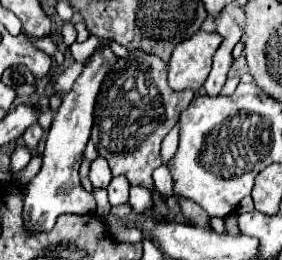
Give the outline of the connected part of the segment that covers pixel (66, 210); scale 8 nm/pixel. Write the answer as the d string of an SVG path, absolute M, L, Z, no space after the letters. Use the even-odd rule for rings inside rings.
M102 48L90 56L90 64L84 68L80 78L76 80L74 88L66 98L62 100L62 106L54 114L54 122L50 126L50 132L46 136L46 150L44 150L44 162L38 176L34 176L28 184L28 192L24 198L24 220L28 226L36 232L50 230L56 224L56 218L60 214L94 214L96 212L96 200L90 192L86 192L80 186L80 162L84 156L84 146L90 138L92 130L92 114L94 114L94 102L96 94L100 92L100 82L104 80L104 74L112 68L112 62L116 62L116 56L110 52L110 48Z

